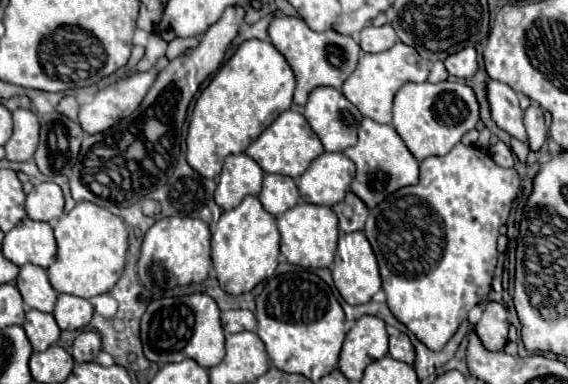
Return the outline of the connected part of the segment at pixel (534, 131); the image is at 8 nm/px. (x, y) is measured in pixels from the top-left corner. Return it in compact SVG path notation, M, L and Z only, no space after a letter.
M530 106L524 112L524 126L528 132L528 146L532 152L538 152L546 142L546 124L540 106Z

